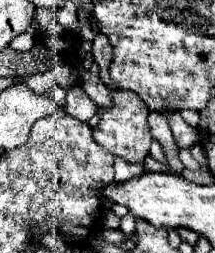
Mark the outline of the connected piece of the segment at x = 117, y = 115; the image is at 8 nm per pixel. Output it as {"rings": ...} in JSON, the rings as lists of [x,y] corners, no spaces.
{"rings":[[[116,88],[116,90],[112,90],[112,96],[114,96],[112,108],[96,106],[96,114],[100,116],[100,124],[96,128],[92,128],[92,134],[94,134],[96,142],[102,144],[110,154],[120,156],[120,158],[124,158],[126,162],[132,162],[132,164],[144,162],[144,158],[150,150],[150,140],[152,140],[152,134],[150,134],[150,128],[148,128],[150,110],[142,102],[142,98],[138,98],[138,94],[132,91]]]}

